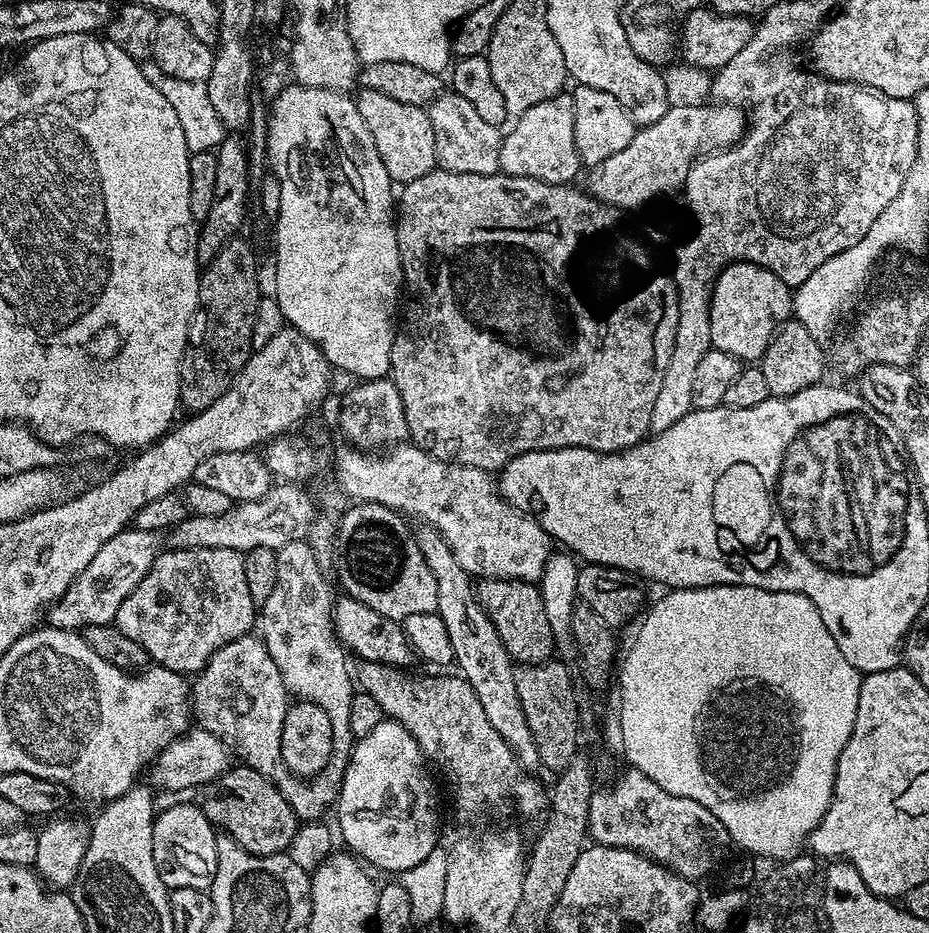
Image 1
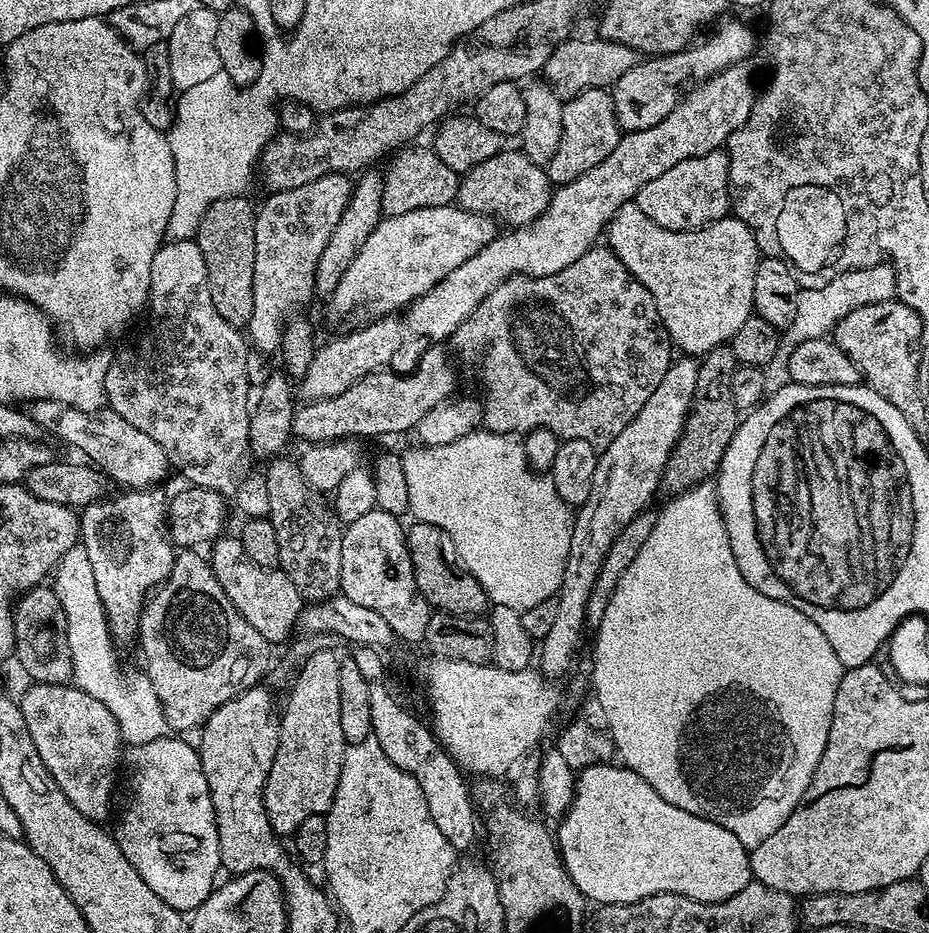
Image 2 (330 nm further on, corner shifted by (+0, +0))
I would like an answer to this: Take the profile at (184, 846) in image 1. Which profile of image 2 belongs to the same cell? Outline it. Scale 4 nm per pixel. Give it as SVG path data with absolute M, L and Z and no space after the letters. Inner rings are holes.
M166 734L154 742L138 744L127 749L126 764L128 760L128 776L132 779L132 797L129 798L128 805L125 806L124 813L121 814L116 828L114 827L114 835L120 843L122 854L126 854L130 866L134 866L134 870L138 870L142 882L146 882L146 886L150 886L150 890L154 890L154 894L158 894L158 898L162 898L162 902L166 902L166 906L170 906L181 914L191 914L198 906L202 906L202 902L206 902L206 898L216 887L218 883L216 872L219 873L221 867L220 851L218 850L218 826L214 818L214 802L210 802L210 786L206 786L206 774L202 770L199 751L193 745L191 748L184 740L187 739L176 734Z

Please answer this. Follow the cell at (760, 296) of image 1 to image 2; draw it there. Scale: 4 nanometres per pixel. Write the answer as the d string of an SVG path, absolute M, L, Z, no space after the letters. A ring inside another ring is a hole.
M633 202L614 214L606 229L606 244L650 290L668 337L689 357L705 356L719 344L731 342L742 322L754 314L754 274L762 253L746 222L725 218L695 232L675 232L650 222Z

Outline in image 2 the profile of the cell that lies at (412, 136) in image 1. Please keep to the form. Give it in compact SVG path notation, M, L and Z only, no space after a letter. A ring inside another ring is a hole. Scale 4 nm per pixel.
M404 146L391 157L388 169L383 169L384 189L382 190L381 213L384 216L410 214L410 210L422 210L430 206L446 206L460 195L461 177L431 148Z

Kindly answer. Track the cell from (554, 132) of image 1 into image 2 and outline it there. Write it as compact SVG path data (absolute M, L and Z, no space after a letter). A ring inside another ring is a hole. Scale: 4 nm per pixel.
M591 88L577 96L567 97L562 110L562 139L558 142L554 158L550 158L546 165L548 181L559 186L582 178L586 170L594 170L598 162L606 162L606 158L610 158L610 153L614 146L618 146L621 135L622 129L614 114L614 102L609 89Z

